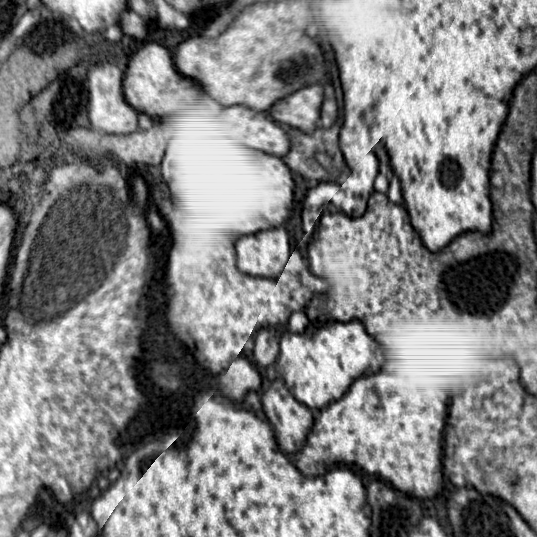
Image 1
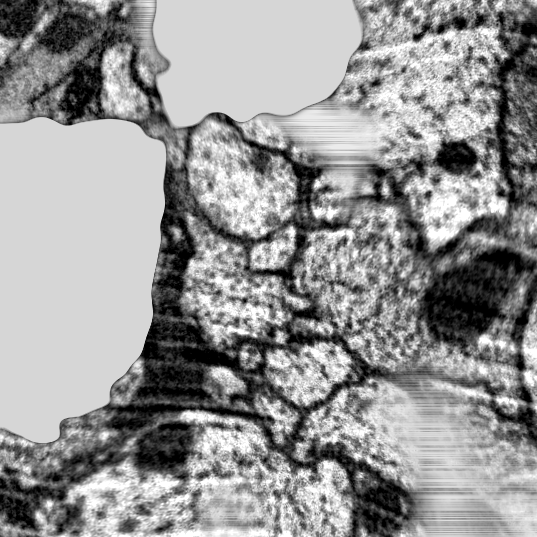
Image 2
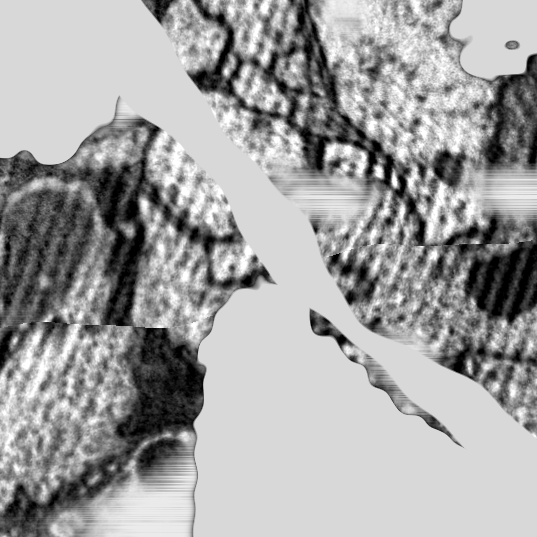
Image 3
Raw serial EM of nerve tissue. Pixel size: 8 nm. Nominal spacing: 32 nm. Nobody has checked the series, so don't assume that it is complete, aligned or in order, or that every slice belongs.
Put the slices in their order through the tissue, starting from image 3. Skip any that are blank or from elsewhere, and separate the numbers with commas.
3, 2, 1

